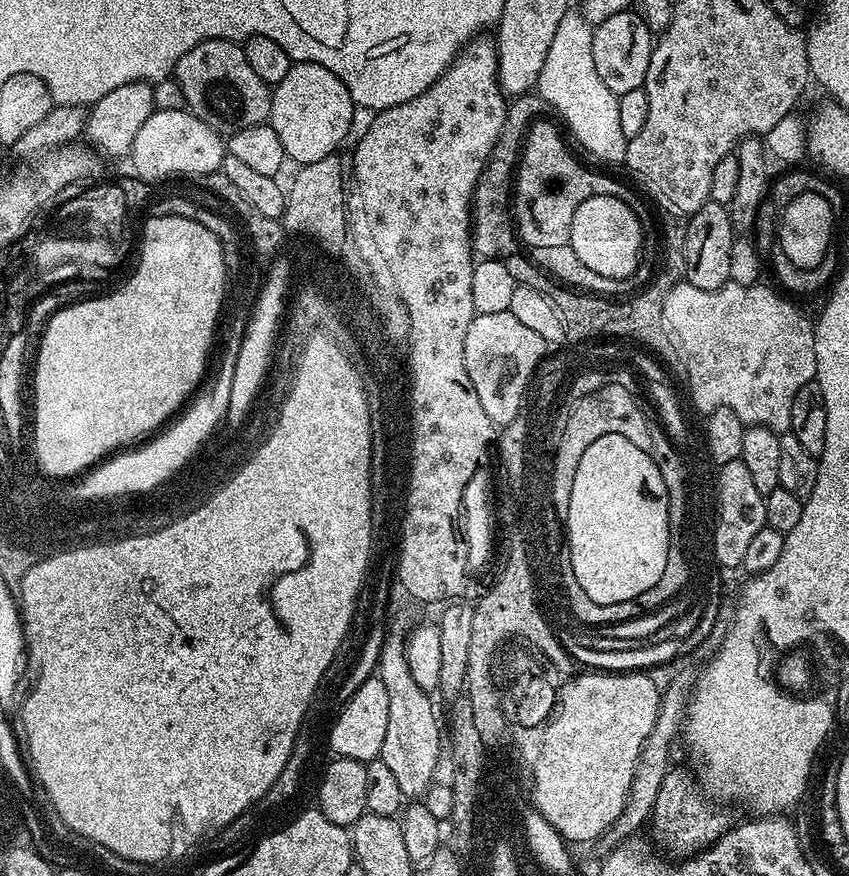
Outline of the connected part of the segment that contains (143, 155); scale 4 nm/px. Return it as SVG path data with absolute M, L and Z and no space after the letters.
M157 110L146 118L138 138L134 138L130 161L131 171L141 180L154 182L167 176L193 176L199 178L207 172L217 171L223 165L226 144L221 133L187 110Z

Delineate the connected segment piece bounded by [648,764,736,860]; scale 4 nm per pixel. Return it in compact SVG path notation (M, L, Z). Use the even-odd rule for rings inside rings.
M676 764L668 769L666 778L662 780L648 824L662 842L665 853L670 852L676 860L687 859L708 848L735 825L736 818L728 808L731 807L716 806L715 801L703 792L695 773Z

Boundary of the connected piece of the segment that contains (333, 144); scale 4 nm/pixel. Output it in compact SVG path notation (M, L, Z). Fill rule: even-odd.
M293 63L290 70L286 70L286 78L278 82L272 88L272 105L268 120L271 123L274 134L278 134L278 142L282 142L282 150L293 165L309 164L318 162L318 158L326 158L337 151L336 147L348 136L352 128L352 112L354 105L350 98L350 90L337 76L330 74L326 66L317 64Z

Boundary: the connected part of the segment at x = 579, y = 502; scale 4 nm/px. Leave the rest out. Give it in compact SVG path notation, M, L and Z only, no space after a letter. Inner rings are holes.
M616 431L614 434L606 434L598 438L587 448L586 454L582 454L582 462L578 462L578 474L574 474L574 486L570 490L569 516L567 522L567 539L570 552L570 562L572 563L574 575L578 578L578 586L586 590L586 595L594 602L600 604L626 602L627 600L636 602L643 597L644 593L652 591L656 587L658 578L662 578L662 572L666 569L668 550L668 514L667 514L667 490L666 483L662 480L655 459L644 453L645 449L636 444L633 440L624 437L623 431Z

